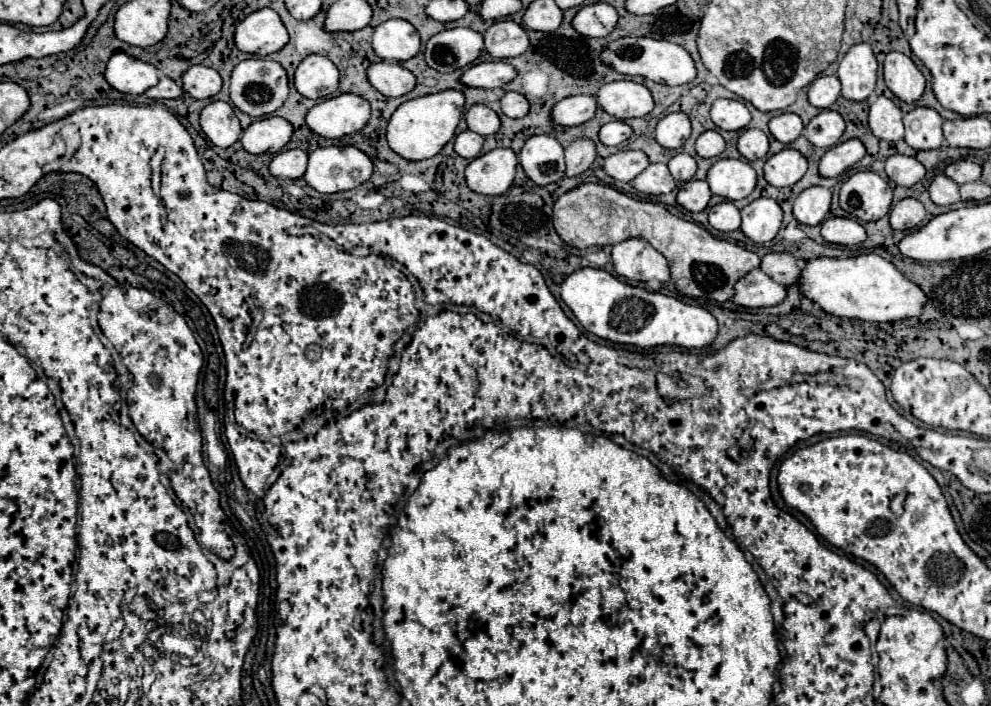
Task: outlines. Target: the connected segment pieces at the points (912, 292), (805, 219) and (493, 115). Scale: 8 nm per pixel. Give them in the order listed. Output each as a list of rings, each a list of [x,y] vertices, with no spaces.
[[[866,253],[858,257],[828,259],[818,257],[808,261],[802,269],[802,279],[798,283],[804,297],[818,303],[826,313],[836,317],[892,323],[900,319],[920,317],[928,301],[920,285],[906,279],[890,261],[880,255]]]
[[[810,187],[802,191],[794,201],[794,217],[802,225],[818,225],[830,213],[832,193],[824,187]]]
[[[474,105],[466,111],[466,121],[468,121],[468,129],[486,137],[492,135],[500,129],[500,119],[498,113],[492,111],[486,105]]]

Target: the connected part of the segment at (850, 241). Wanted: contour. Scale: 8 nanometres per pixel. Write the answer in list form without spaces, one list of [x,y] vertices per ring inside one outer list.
[[[830,217],[822,223],[822,237],[826,243],[852,247],[866,239],[866,231],[858,221],[846,217]]]

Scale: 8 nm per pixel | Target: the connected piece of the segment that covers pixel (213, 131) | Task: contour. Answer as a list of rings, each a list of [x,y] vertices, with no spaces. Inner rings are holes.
[[[214,101],[206,105],[200,115],[200,125],[206,137],[216,147],[222,147],[222,149],[234,145],[242,133],[242,127],[234,109],[224,101]]]

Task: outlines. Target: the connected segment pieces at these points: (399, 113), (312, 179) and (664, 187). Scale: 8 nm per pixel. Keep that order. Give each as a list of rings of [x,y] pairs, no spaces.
[[[444,89],[438,93],[430,93],[424,97],[414,97],[406,103],[402,103],[388,123],[388,143],[390,147],[410,161],[430,159],[434,157],[452,137],[458,127],[458,121],[464,111],[464,93],[458,89]]]
[[[352,145],[320,147],[310,153],[304,181],[320,193],[354,189],[372,175],[372,161]]]
[[[652,163],[638,177],[634,177],[632,187],[646,195],[664,195],[676,187],[676,181],[664,163]]]

